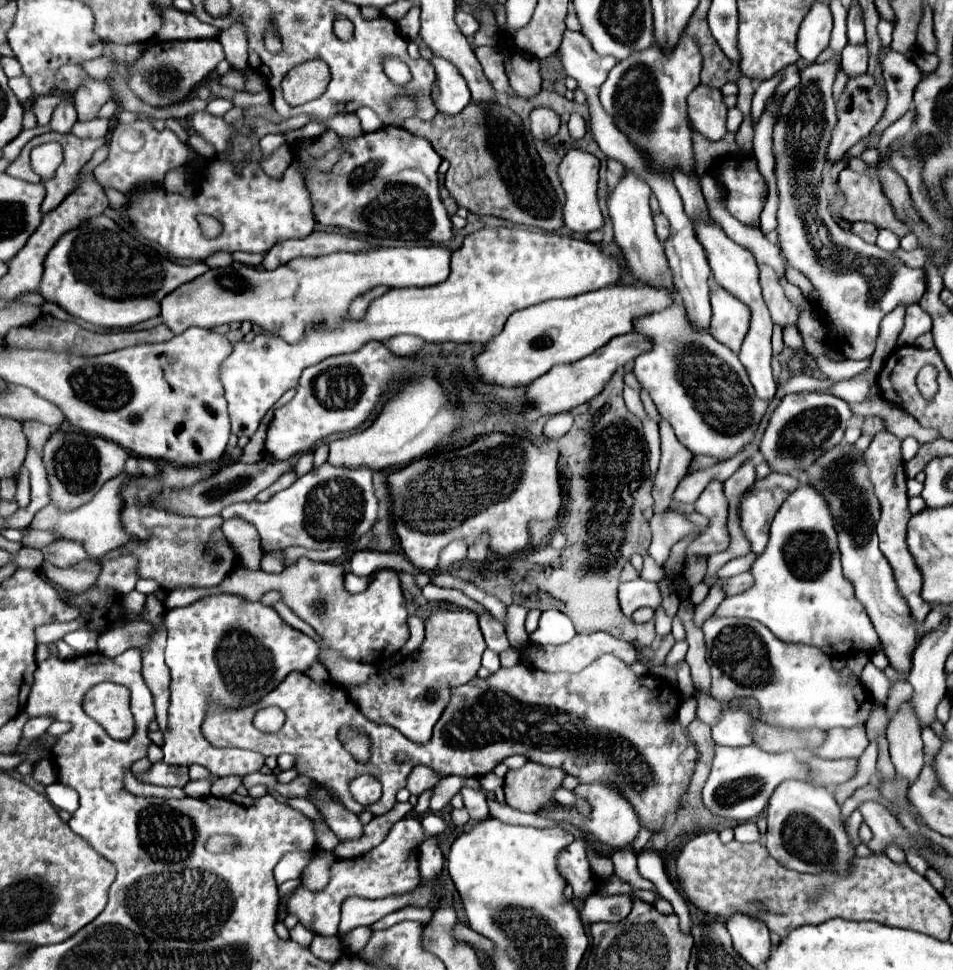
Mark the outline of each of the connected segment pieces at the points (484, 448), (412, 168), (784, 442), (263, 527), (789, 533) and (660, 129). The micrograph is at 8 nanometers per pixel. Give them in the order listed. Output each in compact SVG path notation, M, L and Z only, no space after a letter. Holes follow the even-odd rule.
M492 432L476 438L476 442L432 452L422 456L398 472L388 474L388 486L392 494L394 530L400 538L400 546L406 558L422 570L436 570L438 556L444 546L454 540L466 540L472 546L480 534L488 534L488 548L498 556L510 556L528 546L532 520L554 520L562 510L562 490L558 472L558 450L544 452L526 438L510 436L504 432Z
M386 126L372 134L362 134L350 142L340 138L334 130L324 132L320 138L296 140L290 144L298 168L304 174L310 198L314 204L314 220L322 226L340 226L350 232L368 234L374 238L392 238L392 240L432 240L446 242L452 238L452 222L438 194L438 166L442 158L434 152L432 144L426 138L414 136L404 128ZM340 148L342 156L330 172L320 172L314 168L314 162L328 154L330 150Z
M802 392L784 396L768 418L768 426L760 442L760 452L770 470L780 474L802 474L812 466L812 462L816 462L816 458L840 444L846 422L850 418L850 406L826 392Z
M324 462L320 468L300 476L290 488L274 494L268 502L240 502L222 512L222 518L242 516L256 526L266 552L288 546L310 550L326 550L334 546L350 546L364 536L378 516L378 500L372 486L372 470L366 466L344 468Z
M812 484L798 486L778 510L772 528L770 542L766 550L754 560L750 574L754 576L754 586L746 592L722 600L716 616L736 616L736 618L752 618L762 622L770 632L784 642L804 642L808 646L816 646L820 650L828 650L828 656L840 656L842 652L860 652L868 646L878 644L878 634L860 604L854 596L852 582L844 576L840 566L840 550L838 550L838 532L836 520L830 512L828 500L818 494Z
M682 32L682 38L672 52L664 52L652 44L648 50L618 62L600 88L600 102L604 110L616 118L620 130L624 130L640 150L652 156L656 166L666 172L680 166L686 174L694 174L692 130L686 114L686 96L698 84L700 50L696 50L692 38Z

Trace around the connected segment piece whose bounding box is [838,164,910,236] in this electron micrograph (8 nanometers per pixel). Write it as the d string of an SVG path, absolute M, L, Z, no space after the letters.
M868 166L866 174L856 174L844 168L838 178L838 186L846 196L844 220L848 222L874 222L878 228L890 228L896 236L908 234L908 226L902 224L882 192L880 180L876 178L876 166Z

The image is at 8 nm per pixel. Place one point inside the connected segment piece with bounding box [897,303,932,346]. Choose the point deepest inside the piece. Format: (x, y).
(917, 321)

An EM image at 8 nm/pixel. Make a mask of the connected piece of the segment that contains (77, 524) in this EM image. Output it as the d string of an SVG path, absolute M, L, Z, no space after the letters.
M126 472L118 474L116 478L108 480L100 492L84 506L72 510L72 512L60 512L54 504L48 504L46 508L42 508L30 528L38 528L38 530L52 530L56 532L58 538L70 538L70 540L78 540L84 544L86 552L92 556L92 558L100 558L104 554L108 554L110 550L114 548L120 548L120 542L128 540L128 534L122 530L120 526L120 508L122 508L122 498L118 496L120 494L120 488L122 488L122 482L126 480Z

